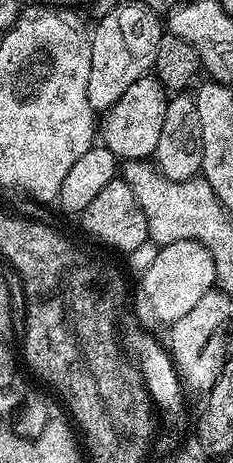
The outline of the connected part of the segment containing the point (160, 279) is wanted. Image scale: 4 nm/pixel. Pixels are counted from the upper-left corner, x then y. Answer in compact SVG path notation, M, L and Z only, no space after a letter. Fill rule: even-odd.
M178 240L159 247L155 252L156 259L145 268L140 283L134 286L136 317L149 332L172 327L216 286L214 256L200 242Z

